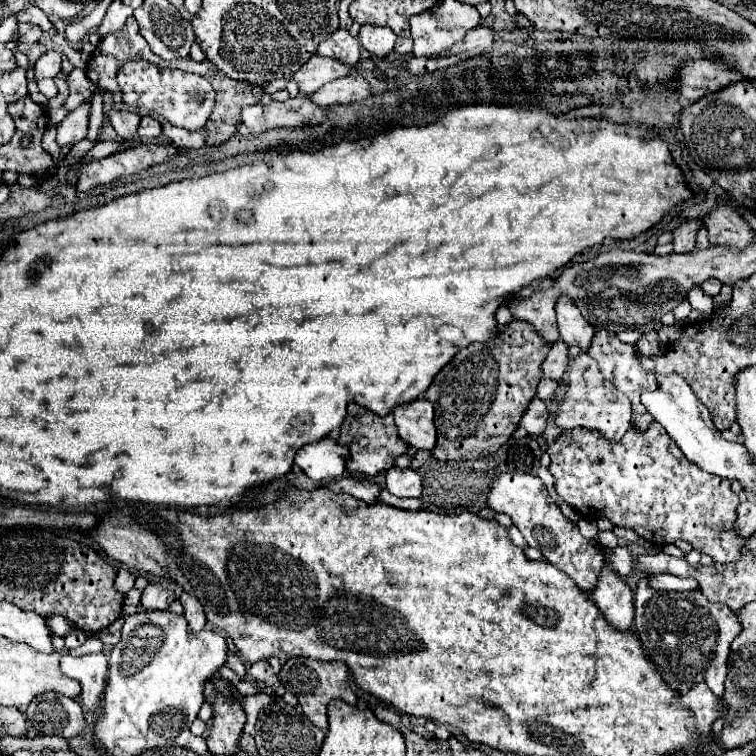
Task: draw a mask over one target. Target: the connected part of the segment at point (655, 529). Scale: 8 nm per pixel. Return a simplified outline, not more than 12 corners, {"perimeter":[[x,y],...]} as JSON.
{"perimeter":[[654,421],[548,447],[558,495],[654,545],[740,557],[732,483]]}

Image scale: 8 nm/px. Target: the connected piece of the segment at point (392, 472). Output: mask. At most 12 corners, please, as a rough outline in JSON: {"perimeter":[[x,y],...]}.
{"perimeter":[[390,467],[384,487],[396,497],[420,497],[412,469]]}

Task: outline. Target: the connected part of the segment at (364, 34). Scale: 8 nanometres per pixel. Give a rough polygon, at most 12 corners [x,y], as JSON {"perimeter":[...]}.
{"perimeter":[[364,25],[360,43],[370,57],[386,59],[396,35],[388,27]]}

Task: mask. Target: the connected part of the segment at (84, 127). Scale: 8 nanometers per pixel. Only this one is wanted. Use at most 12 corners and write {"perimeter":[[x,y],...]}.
{"perimeter":[[82,103],[58,125],[60,147],[82,141],[88,133],[90,103]]}

